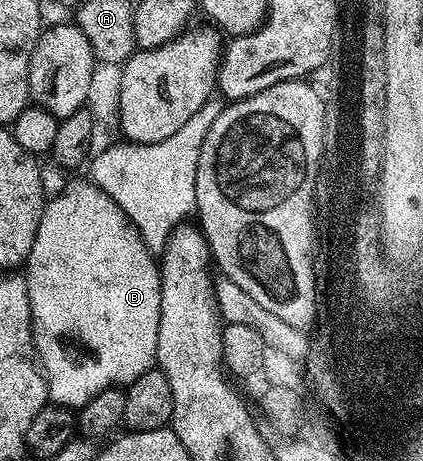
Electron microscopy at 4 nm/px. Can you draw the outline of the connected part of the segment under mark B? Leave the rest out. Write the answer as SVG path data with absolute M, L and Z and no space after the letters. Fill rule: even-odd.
M90 180L64 185L63 191L54 195L44 205L41 224L37 228L37 236L33 240L33 248L25 263L25 281L29 308L31 309L31 337L35 343L37 361L47 380L47 396L54 405L68 408L78 408L89 404L99 394L112 388L126 388L132 382L138 382L141 375L149 372L156 365L157 332L161 320L161 280L159 279L159 263L156 255L147 249L143 238L134 224L127 219L127 213L122 210L114 199Z

